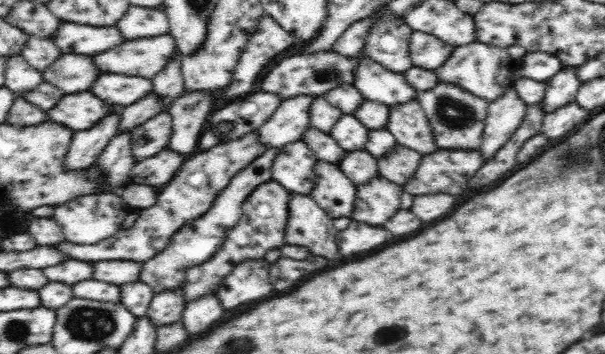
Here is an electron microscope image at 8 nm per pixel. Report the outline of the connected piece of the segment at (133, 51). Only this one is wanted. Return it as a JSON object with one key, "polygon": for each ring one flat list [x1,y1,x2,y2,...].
{"polygon":[[170,34,140,38,91,56,96,68,104,73,142,76,152,79,174,56,180,53]]}

